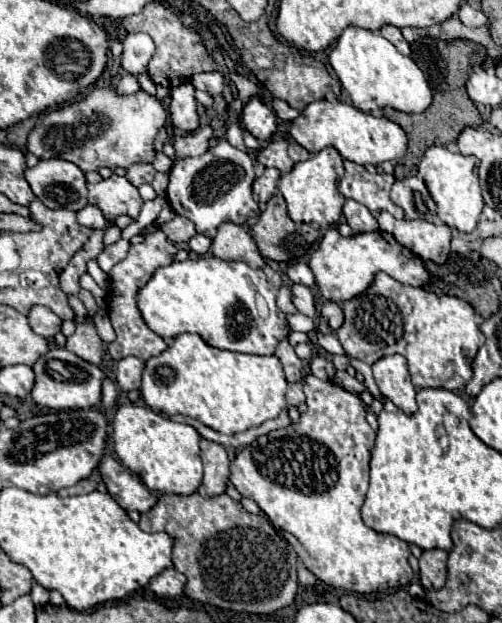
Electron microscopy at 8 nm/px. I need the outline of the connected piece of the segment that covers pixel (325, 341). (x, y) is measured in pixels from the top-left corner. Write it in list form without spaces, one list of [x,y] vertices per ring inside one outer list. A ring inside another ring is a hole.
[[[320,333],[320,343],[319,345],[325,349],[327,352],[333,355],[343,355],[345,354],[340,342],[337,337],[333,334],[322,334]]]

